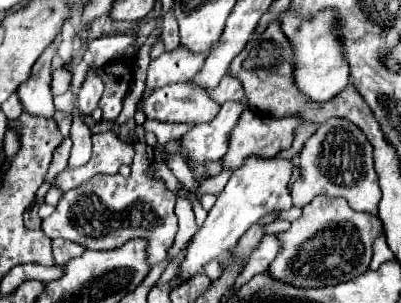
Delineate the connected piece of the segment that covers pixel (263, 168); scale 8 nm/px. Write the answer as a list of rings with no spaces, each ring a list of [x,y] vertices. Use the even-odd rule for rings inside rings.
[[[251,156],[245,160],[245,164],[235,170],[225,186],[225,190],[217,196],[215,206],[209,210],[207,220],[203,226],[197,230],[197,234],[191,238],[185,258],[179,266],[177,278],[181,282],[191,280],[195,274],[203,272],[203,266],[211,260],[217,260],[231,252],[231,248],[239,242],[239,238],[255,224],[261,214],[265,216],[267,212],[273,210],[289,210],[293,208],[293,200],[289,194],[289,178],[291,178],[291,160],[281,160],[281,158],[257,158]]]

